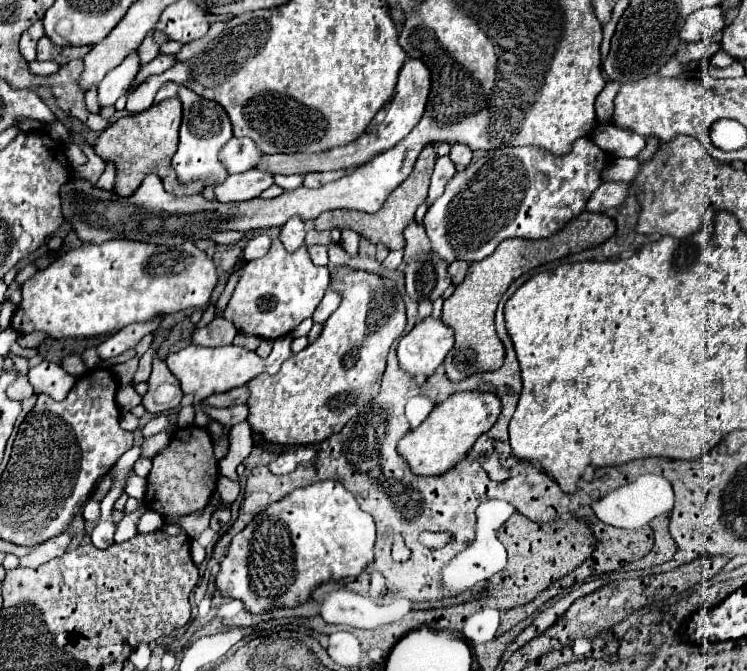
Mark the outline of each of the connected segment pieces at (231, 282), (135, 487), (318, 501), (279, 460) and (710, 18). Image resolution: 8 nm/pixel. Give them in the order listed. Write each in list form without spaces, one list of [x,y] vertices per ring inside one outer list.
[[[243,260],[241,267],[234,273],[232,273],[227,281],[226,287],[224,289],[223,294],[220,296],[217,304],[216,304],[216,312],[225,310],[233,291],[237,285],[237,282],[239,280],[239,276],[241,274],[241,270],[243,269],[243,266],[247,263],[246,260]]]
[[[131,472],[131,474],[129,474],[129,484],[127,484],[125,492],[127,492],[129,496],[137,498],[137,500],[143,500],[143,496],[145,496],[145,486],[147,486],[147,480],[145,480],[145,478],[139,478],[139,476],[135,476],[135,472]]]
[[[333,480],[315,482],[311,486],[297,488],[281,500],[265,508],[265,518],[257,518],[241,530],[229,548],[229,554],[221,562],[217,574],[217,590],[223,596],[245,602],[245,608],[253,614],[263,614],[273,608],[293,608],[303,604],[311,590],[329,580],[341,580],[347,576],[359,576],[373,562],[375,546],[375,522],[363,512],[349,494],[349,490]]]
[[[285,452],[285,454],[277,456],[275,460],[271,460],[271,462],[267,464],[267,468],[269,468],[273,474],[291,474],[291,472],[297,468],[295,454],[293,454],[293,452]]]
[[[719,6],[701,8],[685,20],[679,36],[683,42],[707,40],[707,38],[713,38],[717,32],[721,32],[723,24],[725,24],[725,18]]]

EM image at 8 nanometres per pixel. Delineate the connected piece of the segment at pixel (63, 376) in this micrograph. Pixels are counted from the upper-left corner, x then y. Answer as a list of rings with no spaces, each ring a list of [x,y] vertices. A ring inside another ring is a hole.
[[[41,362],[39,366],[31,368],[27,376],[37,394],[47,392],[55,400],[63,400],[77,380],[75,376],[67,374],[59,364],[53,362]]]

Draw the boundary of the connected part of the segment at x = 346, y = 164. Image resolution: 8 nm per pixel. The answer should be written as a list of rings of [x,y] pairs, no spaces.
[[[407,60],[399,72],[399,82],[395,86],[395,94],[391,100],[375,114],[363,136],[359,136],[355,142],[327,150],[323,154],[273,154],[263,156],[257,164],[259,170],[271,172],[271,174],[309,174],[309,172],[325,172],[325,170],[341,170],[341,168],[353,168],[355,164],[365,164],[377,154],[393,148],[397,142],[401,142],[421,120],[427,104],[431,88],[431,76],[429,68],[421,60]]]

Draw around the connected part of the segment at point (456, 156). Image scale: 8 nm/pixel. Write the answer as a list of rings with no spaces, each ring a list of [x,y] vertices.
[[[453,144],[449,156],[451,156],[451,160],[455,162],[457,170],[463,170],[463,168],[471,162],[473,150],[469,150],[469,146],[465,146],[465,144]]]

